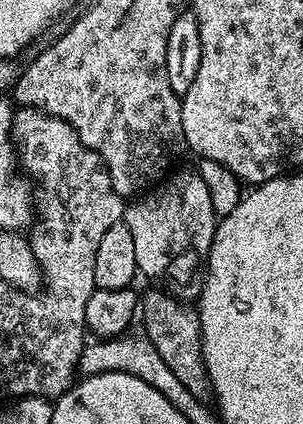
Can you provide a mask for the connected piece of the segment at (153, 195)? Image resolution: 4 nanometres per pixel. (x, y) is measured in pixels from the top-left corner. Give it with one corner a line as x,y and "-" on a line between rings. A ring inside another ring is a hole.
200,172
175,173
149,188
142,199
133,200
125,208
122,220
130,227
130,235
134,235
137,270
143,276
145,273
148,277
169,281
177,294
184,295
195,281
197,284
201,280
216,234
218,216

